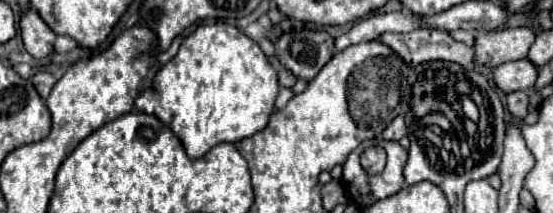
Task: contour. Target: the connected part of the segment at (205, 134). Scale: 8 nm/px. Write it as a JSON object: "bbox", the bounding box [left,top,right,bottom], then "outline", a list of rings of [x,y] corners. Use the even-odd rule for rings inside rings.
{"bbox":[135,21,277,159],"outline":[[[215,21],[201,23],[191,35],[183,39],[177,55],[159,69],[151,87],[135,99],[135,107],[143,113],[159,117],[167,127],[171,127],[181,139],[187,155],[191,159],[197,159],[219,143],[235,143],[261,131],[273,113],[277,93],[277,71],[271,67],[259,45],[237,27]]]}

